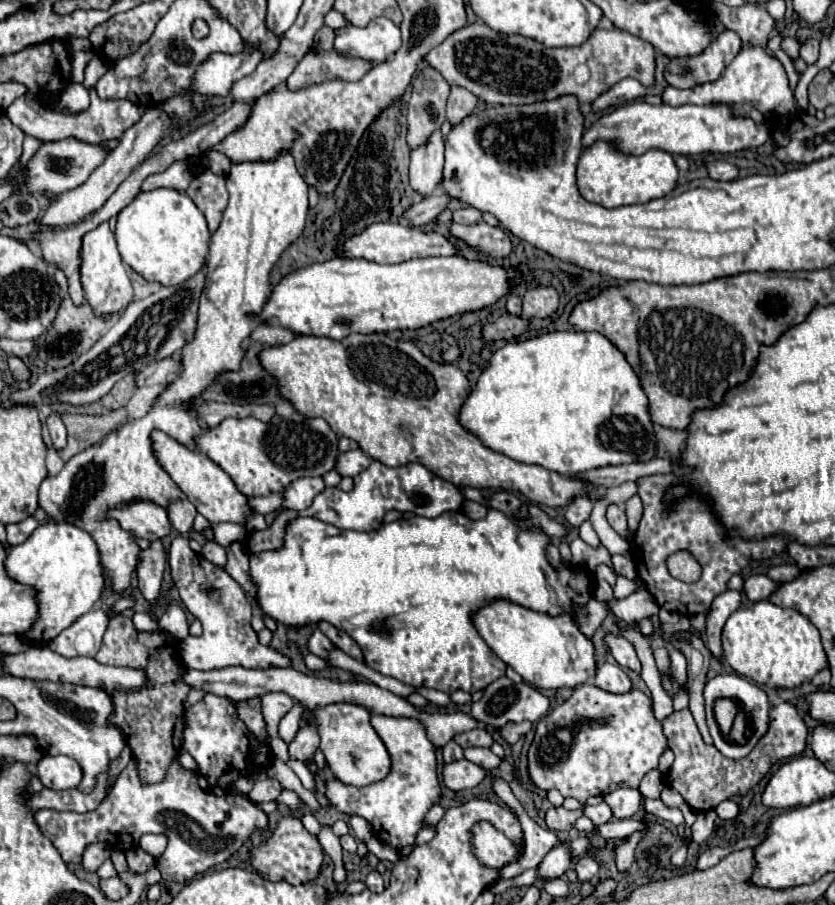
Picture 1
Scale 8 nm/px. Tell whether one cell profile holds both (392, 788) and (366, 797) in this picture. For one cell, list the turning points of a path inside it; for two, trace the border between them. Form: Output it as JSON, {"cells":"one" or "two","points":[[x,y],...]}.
{"cells":"one","points":[[378,789]]}

